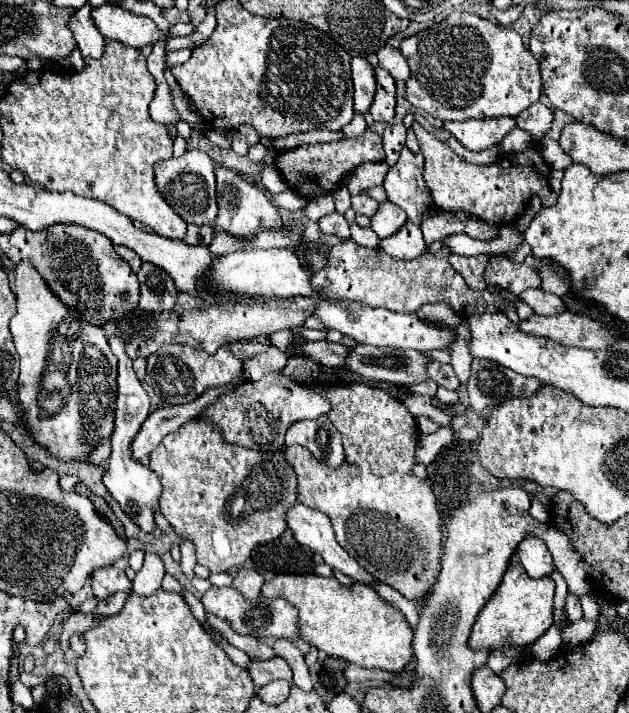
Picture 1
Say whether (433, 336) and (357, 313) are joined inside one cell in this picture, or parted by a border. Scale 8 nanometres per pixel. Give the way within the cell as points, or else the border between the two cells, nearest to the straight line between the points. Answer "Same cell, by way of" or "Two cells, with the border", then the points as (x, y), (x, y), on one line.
Same cell, by way of (420, 330), (387, 329), (358, 312)

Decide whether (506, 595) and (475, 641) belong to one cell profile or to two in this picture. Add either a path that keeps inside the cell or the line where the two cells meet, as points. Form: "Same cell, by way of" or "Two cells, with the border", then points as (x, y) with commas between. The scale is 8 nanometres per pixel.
Same cell, by way of (480, 638)

